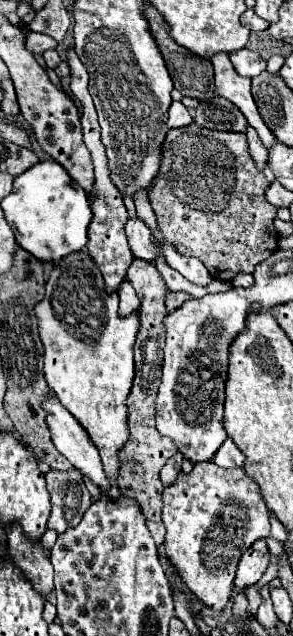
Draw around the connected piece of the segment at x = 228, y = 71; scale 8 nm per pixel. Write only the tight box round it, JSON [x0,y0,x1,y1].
[211,52,275,148]

